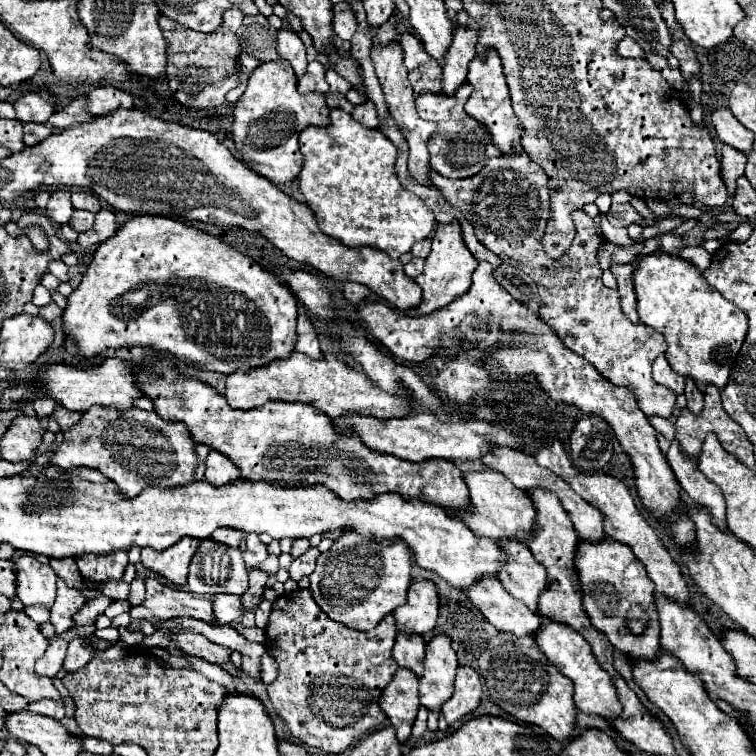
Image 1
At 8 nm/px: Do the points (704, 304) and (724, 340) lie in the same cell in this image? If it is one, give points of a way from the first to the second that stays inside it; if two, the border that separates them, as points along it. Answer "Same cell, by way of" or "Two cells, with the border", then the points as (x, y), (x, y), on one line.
Same cell, by way of (710, 315)

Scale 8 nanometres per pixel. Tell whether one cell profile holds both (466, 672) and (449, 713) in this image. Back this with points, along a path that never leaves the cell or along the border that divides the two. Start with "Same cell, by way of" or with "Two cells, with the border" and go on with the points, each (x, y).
Same cell, by way of (460, 710)

